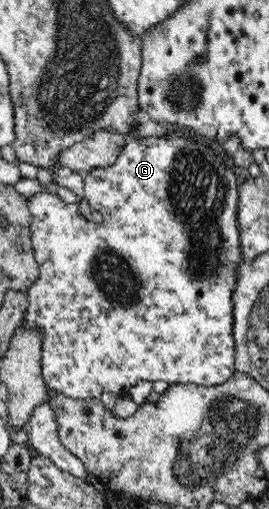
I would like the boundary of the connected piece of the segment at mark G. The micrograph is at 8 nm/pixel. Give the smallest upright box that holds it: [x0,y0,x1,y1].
[20,130,244,482]

